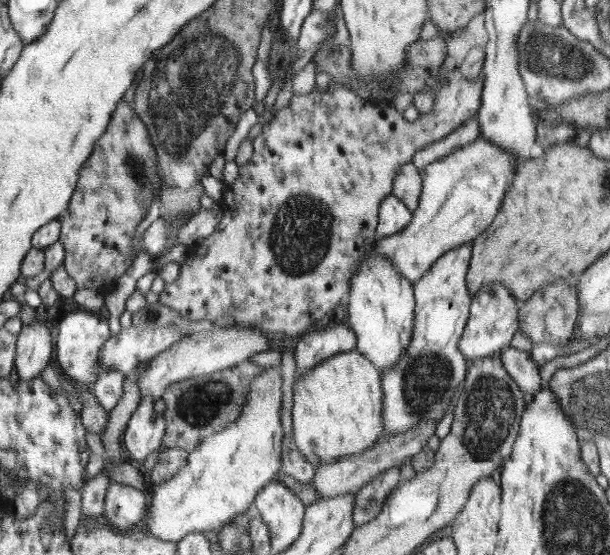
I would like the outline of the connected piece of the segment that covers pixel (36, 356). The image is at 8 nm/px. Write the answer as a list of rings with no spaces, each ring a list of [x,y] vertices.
[[[39,318],[31,325],[22,325],[16,340],[16,359],[19,378],[31,381],[47,367],[53,355],[51,327],[47,321]]]

